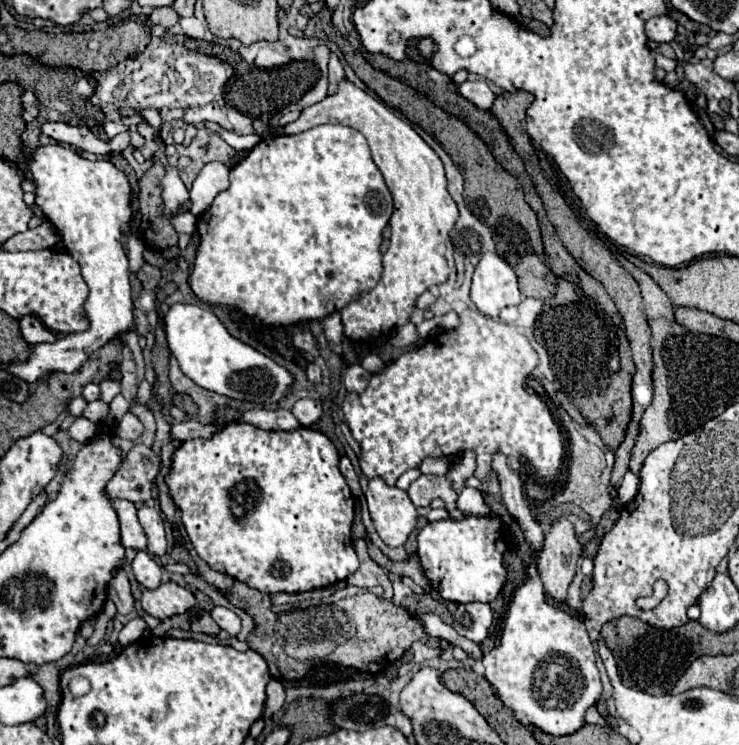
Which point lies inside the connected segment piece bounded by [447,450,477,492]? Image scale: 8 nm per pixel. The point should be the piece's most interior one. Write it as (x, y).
(467, 463)

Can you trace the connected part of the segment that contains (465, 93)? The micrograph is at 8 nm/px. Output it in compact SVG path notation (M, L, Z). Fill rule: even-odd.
M467 80L467 82L459 84L459 94L483 110L489 110L495 102L495 94L491 92L491 88L487 86L485 80L477 80L477 82Z

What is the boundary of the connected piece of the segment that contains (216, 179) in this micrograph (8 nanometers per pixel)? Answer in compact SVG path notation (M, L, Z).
M221 162L205 164L191 188L191 214L201 216L219 192L229 188L229 170Z

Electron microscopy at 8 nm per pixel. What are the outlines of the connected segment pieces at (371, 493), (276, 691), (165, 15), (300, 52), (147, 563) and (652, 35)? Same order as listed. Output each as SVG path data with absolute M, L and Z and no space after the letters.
M373 478L369 480L365 498L381 540L389 548L403 546L417 526L417 510L407 492L397 486L387 486L381 478Z
M271 680L267 684L267 704L265 704L265 714L273 716L281 710L281 706L285 704L285 688L281 686L281 682Z
M153 8L149 20L153 24L161 24L161 26L169 28L169 26L173 26L173 24L179 22L179 14L173 8Z
M301 38L301 40L293 40L287 46L287 50L289 50L291 58L305 58L305 50L311 48L311 46L315 46L315 44L319 44L319 42L313 40L313 38Z
M137 552L133 560L133 574L137 582L145 588L157 588L161 584L161 568L155 564L155 560L147 552Z
M655 16L645 24L645 34L653 42L671 42L677 34L677 22L669 16Z

